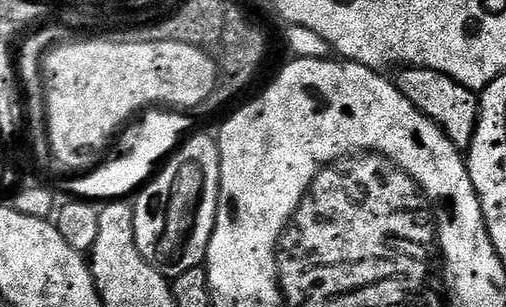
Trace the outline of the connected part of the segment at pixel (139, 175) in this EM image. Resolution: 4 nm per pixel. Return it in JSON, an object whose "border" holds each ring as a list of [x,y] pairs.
{"border":[[[180,110],[145,111],[142,116],[145,125],[138,125],[136,132],[138,135],[152,140],[152,148],[146,149],[145,152],[140,148],[132,148],[129,152],[122,153],[117,160],[112,160],[109,164],[94,169],[88,176],[88,188],[92,192],[96,192],[97,198],[95,197],[95,199],[100,202],[111,202],[117,198],[127,197],[127,192],[135,193],[157,171],[158,165],[161,163],[160,155],[163,152],[171,153],[193,131],[192,120],[188,116],[191,115]]]}

